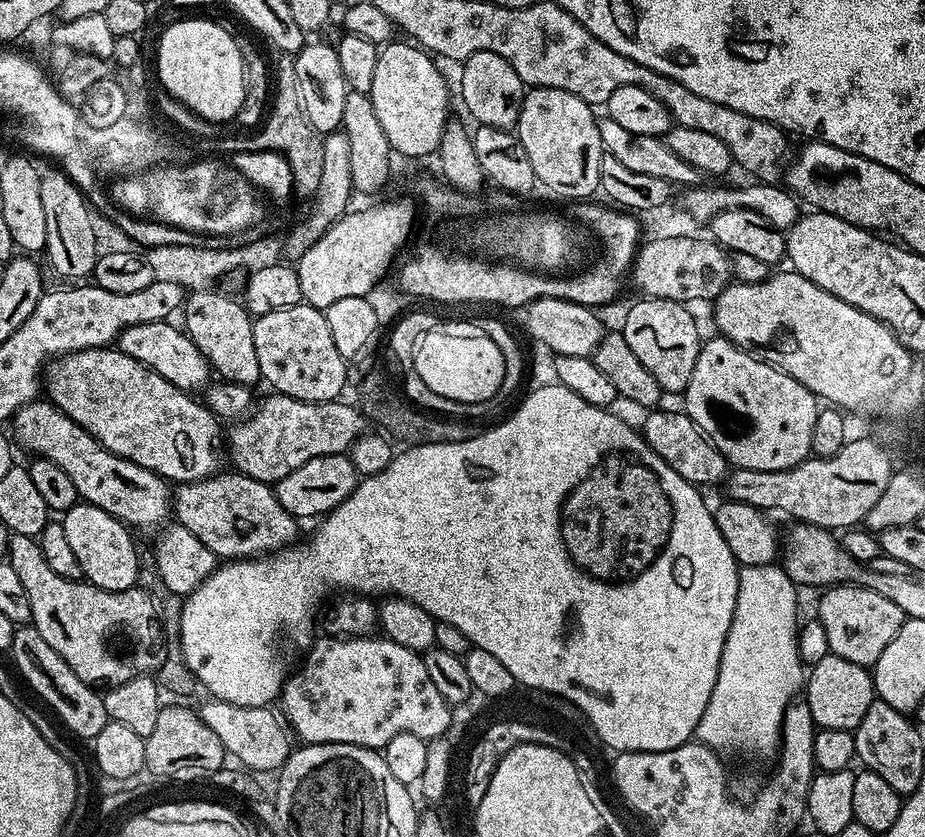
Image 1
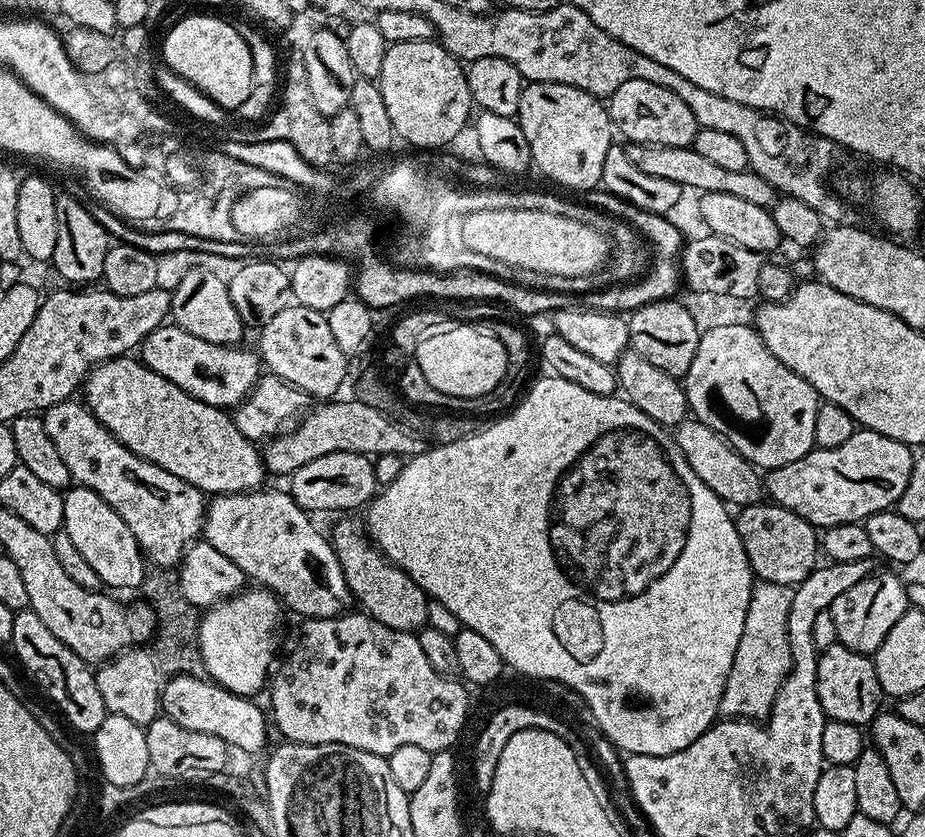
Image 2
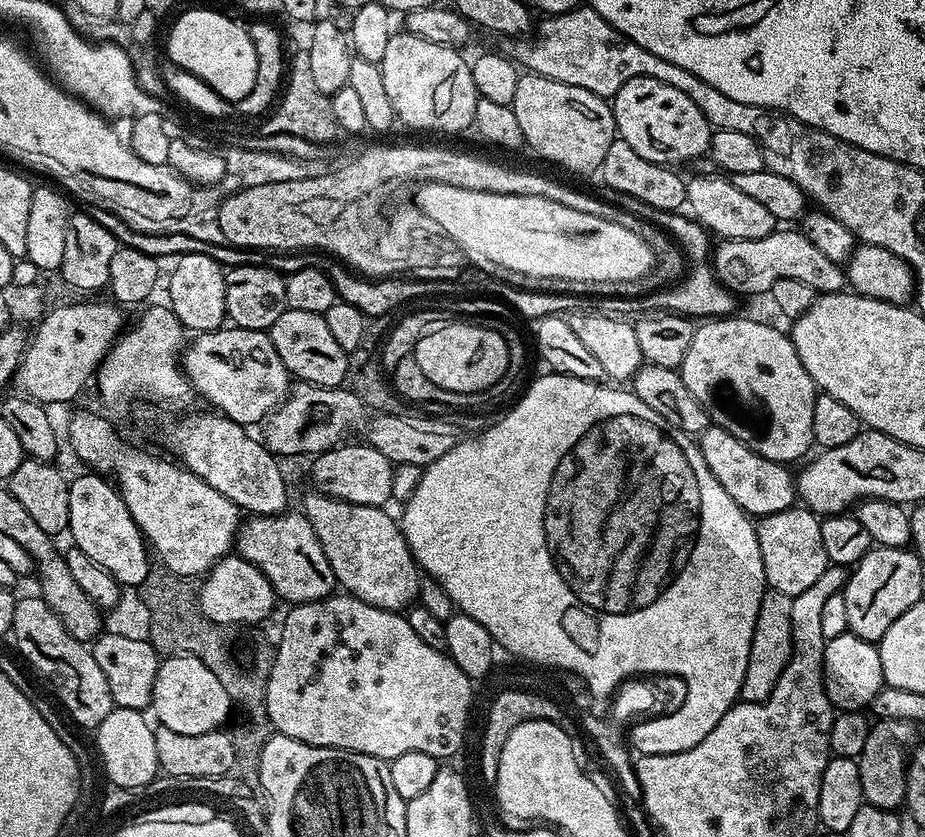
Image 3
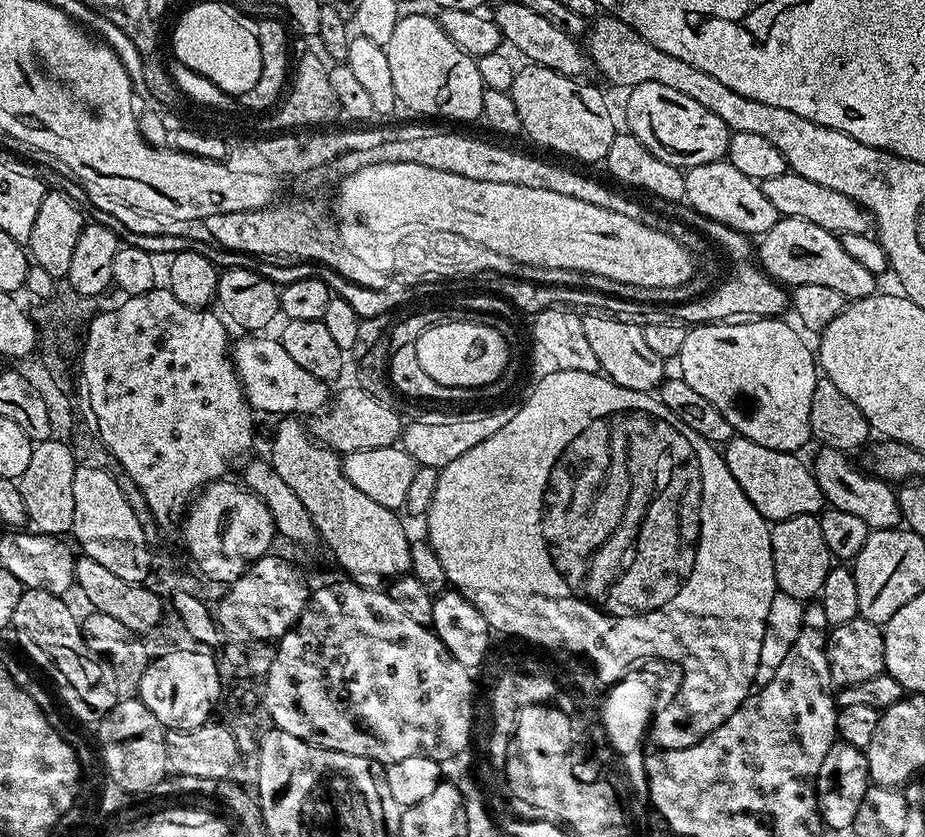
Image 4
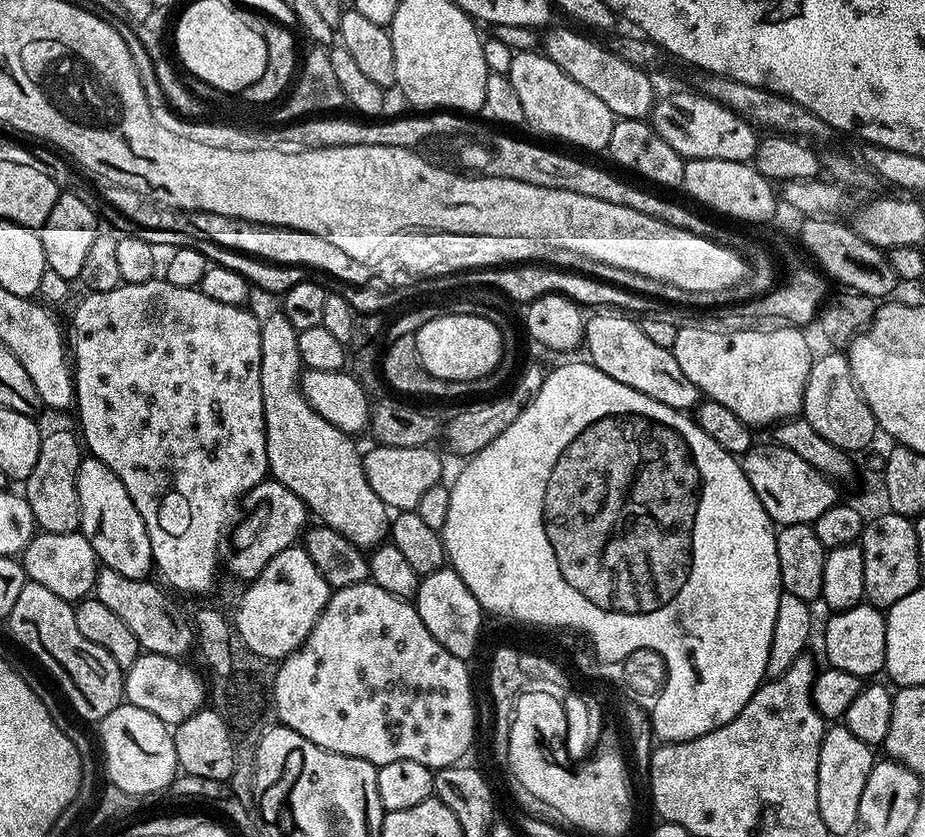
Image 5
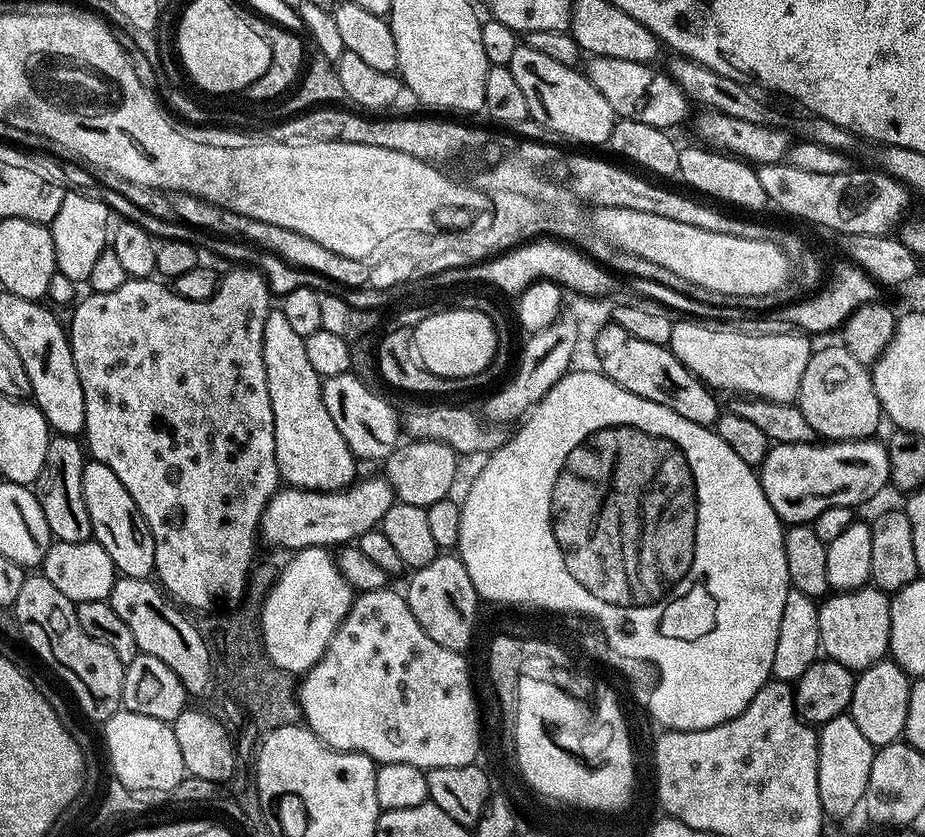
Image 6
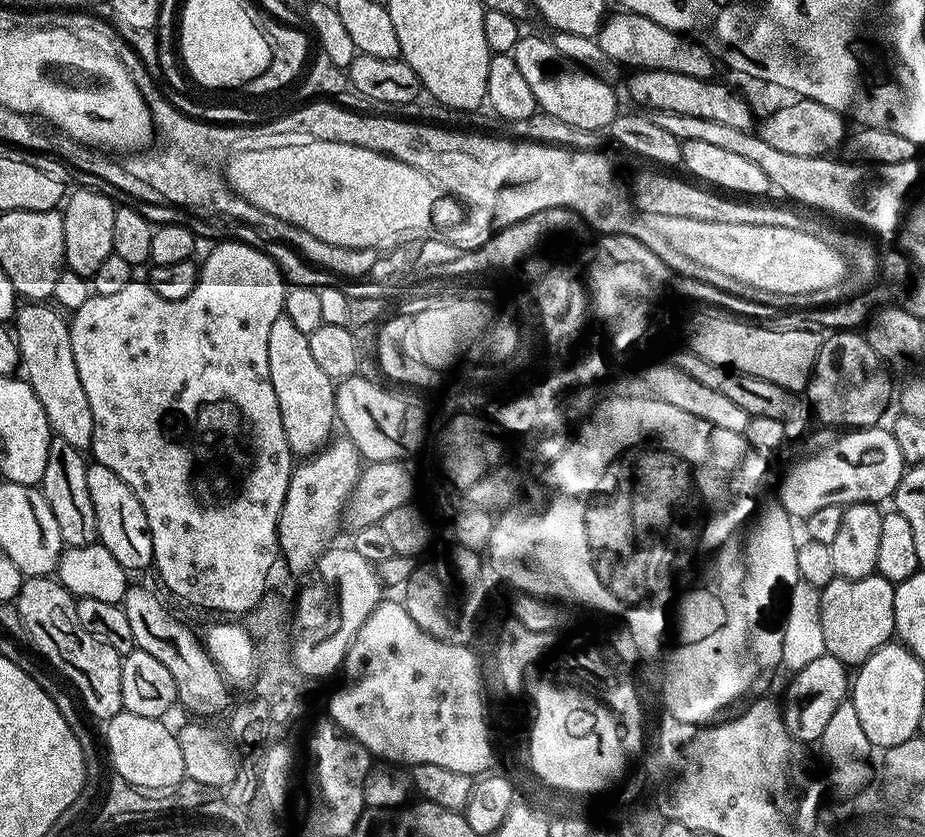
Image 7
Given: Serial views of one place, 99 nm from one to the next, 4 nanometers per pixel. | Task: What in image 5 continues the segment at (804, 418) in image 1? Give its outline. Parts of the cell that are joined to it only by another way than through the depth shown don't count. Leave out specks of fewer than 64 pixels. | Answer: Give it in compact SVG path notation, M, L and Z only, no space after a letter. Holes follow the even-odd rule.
M760 326L764 328L736 328L733 332L719 332L716 328L677 327L672 353L682 366L682 374L694 382L694 386L707 399L722 402L726 410L734 410L738 418L749 426L768 424L775 426L781 420L801 415L804 406L806 378L814 359L814 351L808 345L801 329L796 326Z

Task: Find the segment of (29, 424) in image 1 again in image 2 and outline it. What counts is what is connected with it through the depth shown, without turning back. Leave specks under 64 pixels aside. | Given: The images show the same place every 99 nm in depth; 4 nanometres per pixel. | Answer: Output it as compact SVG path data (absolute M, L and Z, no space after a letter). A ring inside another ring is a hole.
M79 399L63 400L44 409L44 429L58 446L62 462L79 487L94 490L130 526L140 551L160 570L172 570L184 559L184 551L201 535L206 496L190 482L182 482L170 470L146 462L126 448Z

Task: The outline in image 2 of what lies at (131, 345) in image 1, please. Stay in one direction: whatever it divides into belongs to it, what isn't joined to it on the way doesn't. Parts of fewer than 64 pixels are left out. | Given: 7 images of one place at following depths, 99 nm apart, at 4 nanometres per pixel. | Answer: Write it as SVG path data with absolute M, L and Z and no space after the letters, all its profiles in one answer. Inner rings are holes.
M165 322L142 341L138 349L138 356L145 367L154 370L162 378L174 382L174 386L186 390L186 394L215 408L231 410L244 401L262 375L262 361L259 355L253 349L251 352L250 349L244 347L206 342L202 338L194 338L194 334L182 330L174 322Z

